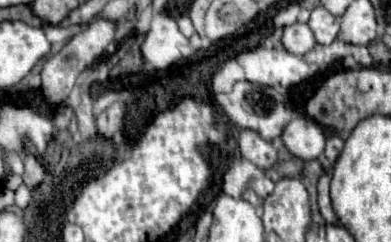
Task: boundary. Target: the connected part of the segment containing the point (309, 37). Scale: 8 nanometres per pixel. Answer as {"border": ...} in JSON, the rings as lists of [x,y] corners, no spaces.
{"border":[[[294,23],[290,27],[284,27],[284,35],[282,35],[282,45],[288,53],[294,53],[294,55],[304,55],[308,53],[310,49],[314,49],[316,45],[316,39],[310,31],[308,25],[304,23]]]}

